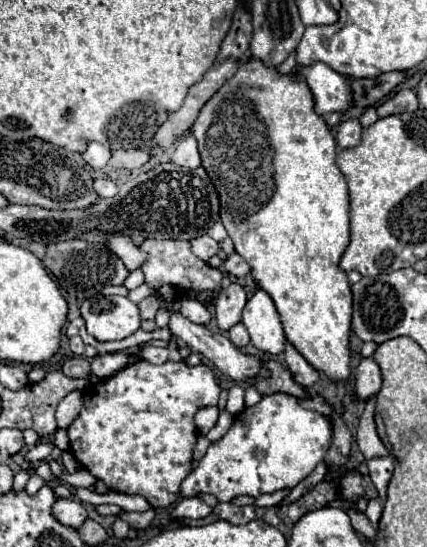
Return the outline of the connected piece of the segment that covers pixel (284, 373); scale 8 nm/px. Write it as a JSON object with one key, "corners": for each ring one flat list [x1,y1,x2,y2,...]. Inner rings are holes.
{"corners":[[271,360,271,362,265,362,265,366,269,368,271,376,269,378,257,378,257,384,255,388,261,392,261,394,271,394,271,392,285,392,285,394,291,394,295,398,303,398,303,396,309,396,307,390,303,390,301,386,297,386,289,374,289,370]]}

